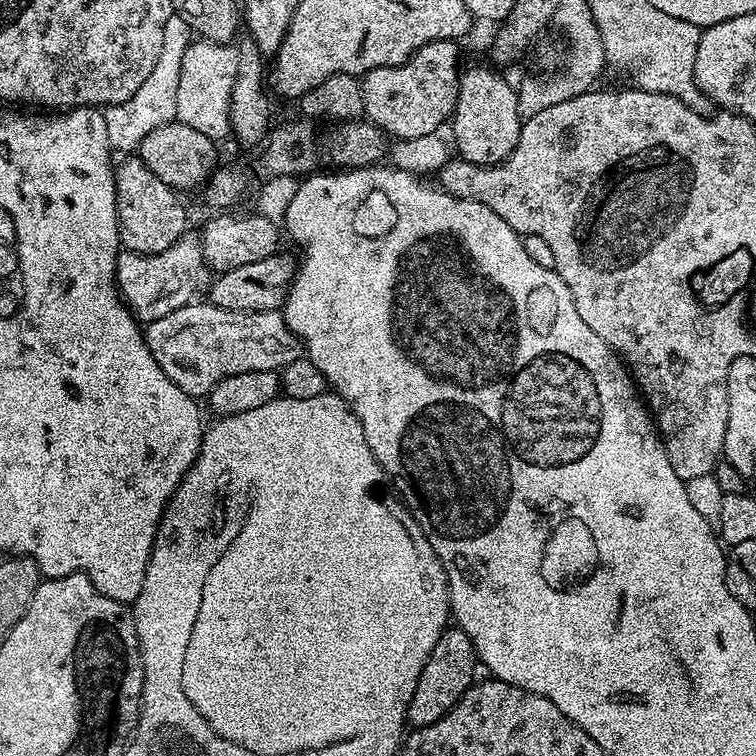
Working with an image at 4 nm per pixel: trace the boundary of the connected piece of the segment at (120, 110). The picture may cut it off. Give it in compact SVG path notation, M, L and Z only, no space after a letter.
M172 15L166 22L166 31L163 35L162 51L158 56L158 62L150 70L150 75L139 86L134 98L127 100L122 104L109 105L104 111L104 121L106 122L106 134L109 147L113 151L126 150L133 151L139 147L141 139L150 134L151 130L156 130L162 125L166 125L175 120L176 117L176 93L178 91L178 82L180 82L180 68L182 66L182 57L186 48L191 44L192 31L188 24L178 15Z

